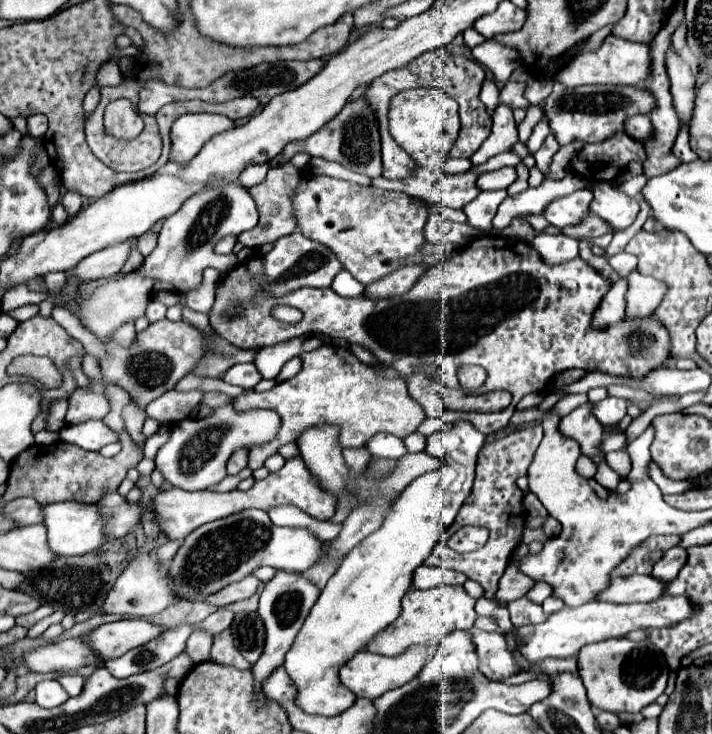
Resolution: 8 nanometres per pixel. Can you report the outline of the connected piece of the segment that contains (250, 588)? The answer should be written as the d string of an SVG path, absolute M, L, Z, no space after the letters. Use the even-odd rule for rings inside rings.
M248 575L248 577L244 577L242 581L232 583L232 585L224 587L222 591L210 595L206 601L208 601L210 605L230 605L230 603L234 603L234 601L242 601L242 599L252 597L252 595L256 593L258 585L260 585L260 581L258 581L254 575Z

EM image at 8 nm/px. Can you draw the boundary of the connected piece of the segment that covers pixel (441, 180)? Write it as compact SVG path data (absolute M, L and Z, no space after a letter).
M408 89L408 91L398 93L390 105L390 133L396 139L396 143L412 155L412 159L416 161L416 171L408 179L376 177L376 179L372 179L372 185L380 187L380 189L388 189L388 191L402 191L406 195L424 199L428 203L444 203L446 207L462 209L466 203L470 203L472 199L478 197L476 179L482 173L496 171L506 165L514 167L520 161L520 157L514 153L502 153L502 155L492 157L484 165L472 167L470 171L466 171L462 175L447 175L443 172L442 163L444 163L444 157L448 155L448 149L452 147L454 139L458 137L458 131L460 131L458 105L444 91L440 91L440 89Z

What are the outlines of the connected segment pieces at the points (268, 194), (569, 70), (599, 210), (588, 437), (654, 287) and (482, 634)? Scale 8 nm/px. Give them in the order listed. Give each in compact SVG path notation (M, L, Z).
M286 163L282 167L270 169L266 179L260 185L250 189L250 195L256 201L256 207L260 213L260 221L254 229L238 235L238 241L244 247L260 247L264 243L274 243L278 237L284 237L296 229L296 219L294 219L294 211L292 211L292 193L296 189L296 185L302 181L302 177L304 177L304 169L296 169L292 163Z
M608 35L602 47L594 53L580 53L572 61L568 61L556 75L556 81L564 83L566 87L578 85L642 85L650 77L652 57L648 43L628 41L616 35Z
M592 181L591 184L594 199L590 203L590 213L602 217L614 233L630 227L640 211L638 201L614 189L608 181Z
M586 401L584 405L580 405L578 409L574 409L570 415L566 415L560 421L560 431L566 437L572 437L580 443L582 453L588 455L594 463L600 461L598 457L598 445L604 437L604 427L600 425L600 421L592 415L592 401Z
M632 271L626 275L628 291L626 291L626 319L644 319L648 317L662 301L666 293L666 285L654 277L640 275Z
M478 627L468 629L468 633L472 637L472 643L476 645L480 673L484 673L488 679L498 681L522 669L518 667L514 655L506 649L506 641L502 633L498 631L486 633L486 631L480 631Z

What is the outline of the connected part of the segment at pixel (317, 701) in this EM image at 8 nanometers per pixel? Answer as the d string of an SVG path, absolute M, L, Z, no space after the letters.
M456 419L450 425L442 427L442 431L436 431L434 435L426 437L426 453L442 461L442 467L436 471L428 471L426 475L416 477L392 503L392 511L384 517L384 523L380 525L378 531L368 535L360 545L356 545L342 561L338 571L330 577L328 585L320 593L316 605L312 607L308 619L304 621L300 633L296 635L296 641L292 643L284 669L298 687L298 707L302 707L310 715L324 715L324 717L334 717L344 713L348 707L354 705L356 695L342 687L338 679L340 667L354 657L356 651L364 649L366 643L384 631L402 611L400 601L406 595L406 591L412 585L412 575L414 569L422 565L422 561L430 555L434 543L438 541L440 533L448 529L462 507L462 503L468 499L472 481L474 481L474 467L476 467L476 455L486 443L486 435L480 433L470 421L466 419Z

